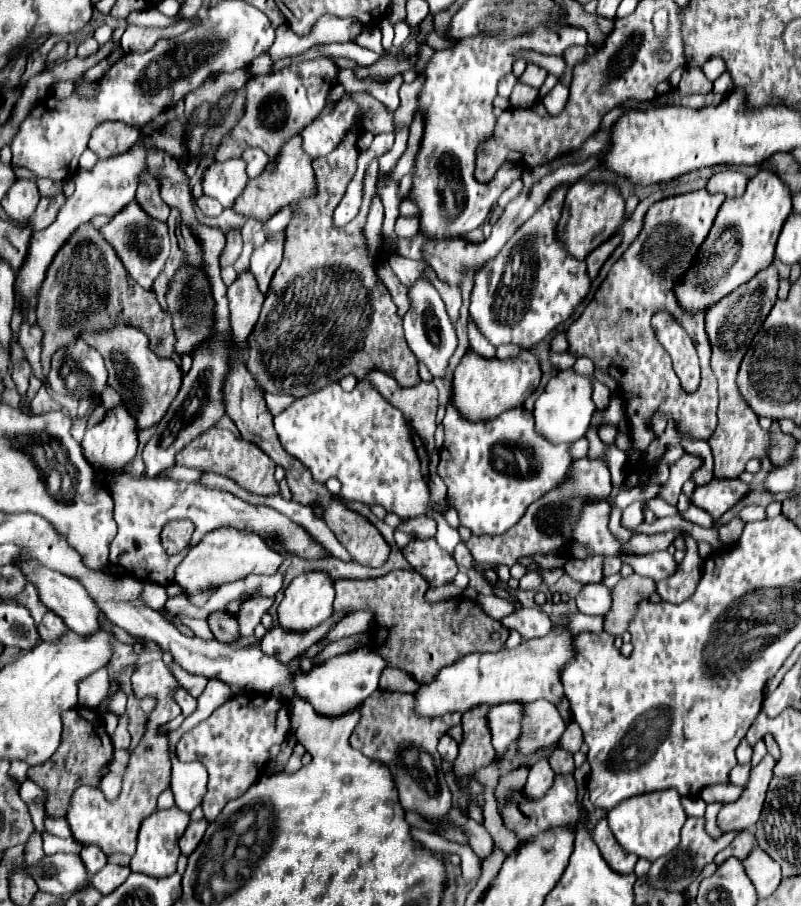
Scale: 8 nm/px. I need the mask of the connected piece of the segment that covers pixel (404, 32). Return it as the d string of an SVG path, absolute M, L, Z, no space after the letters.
M404 20L398 22L398 24L394 24L394 42L392 42L392 46L400 48L406 42L408 34L410 34L410 28L408 28L408 24Z

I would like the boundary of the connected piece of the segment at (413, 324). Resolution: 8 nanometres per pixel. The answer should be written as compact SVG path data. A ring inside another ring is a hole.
M424 280L416 282L410 288L410 304L412 304L412 308L404 316L406 342L408 342L410 350L414 352L414 356L428 366L432 376L446 378L448 360L458 346L456 330L454 330L454 324L450 322L450 318L446 314L446 306L444 306L440 294L436 292L436 288L430 282L424 282Z

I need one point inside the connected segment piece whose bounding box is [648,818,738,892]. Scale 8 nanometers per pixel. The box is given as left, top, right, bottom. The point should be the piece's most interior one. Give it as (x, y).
(697, 848)

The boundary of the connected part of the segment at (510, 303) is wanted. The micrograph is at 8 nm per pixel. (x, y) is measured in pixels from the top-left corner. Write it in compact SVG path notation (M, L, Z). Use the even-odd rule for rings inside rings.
M570 184L556 186L546 202L528 218L506 246L474 274L470 316L492 346L516 344L526 350L542 342L558 324L566 322L590 292L586 262L574 260L558 246L558 220Z

